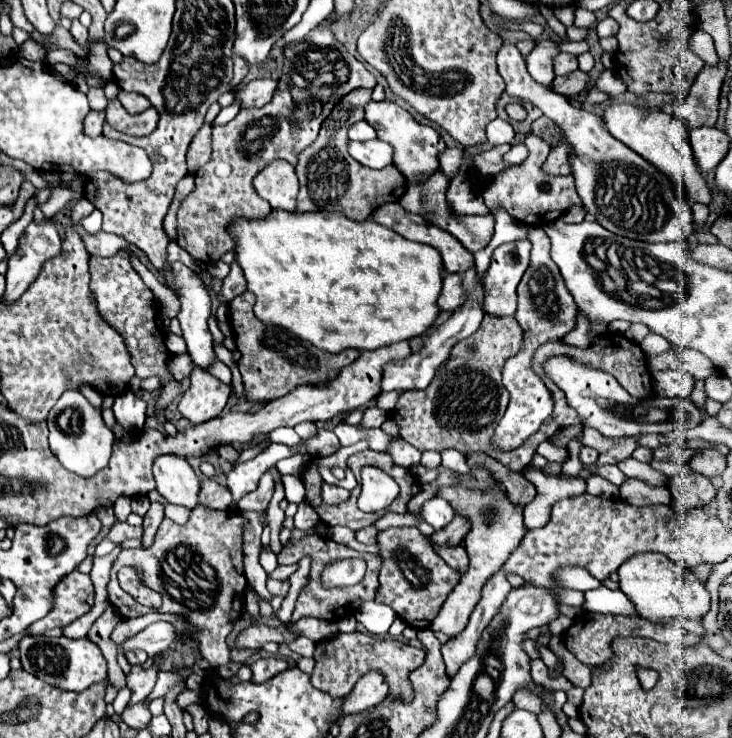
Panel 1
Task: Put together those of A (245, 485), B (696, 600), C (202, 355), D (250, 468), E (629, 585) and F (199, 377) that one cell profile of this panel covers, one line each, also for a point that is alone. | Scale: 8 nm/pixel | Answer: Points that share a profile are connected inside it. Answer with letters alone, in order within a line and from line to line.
A D
B E
C
F

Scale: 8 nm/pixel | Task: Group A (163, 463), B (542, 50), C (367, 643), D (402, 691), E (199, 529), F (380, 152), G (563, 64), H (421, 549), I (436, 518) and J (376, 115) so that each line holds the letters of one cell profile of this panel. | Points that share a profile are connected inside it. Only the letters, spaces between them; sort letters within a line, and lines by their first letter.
A
B
C D
E
F
G
H
I
J

